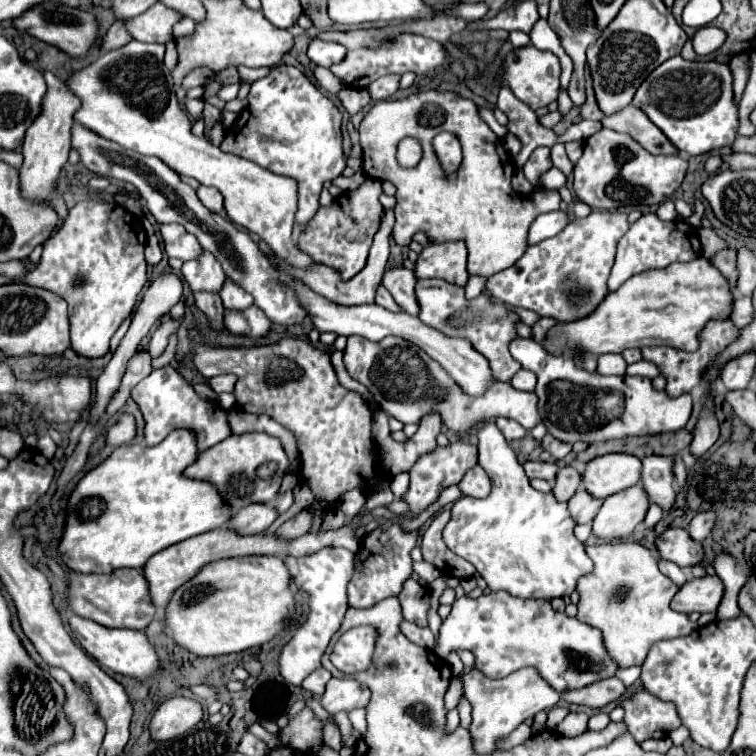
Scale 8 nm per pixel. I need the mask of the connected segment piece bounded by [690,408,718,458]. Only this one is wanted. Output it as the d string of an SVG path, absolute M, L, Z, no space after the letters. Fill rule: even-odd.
M712 408L708 410L706 420L698 420L694 430L694 440L690 444L690 454L700 458L708 452L708 448L718 440L718 420L712 414Z

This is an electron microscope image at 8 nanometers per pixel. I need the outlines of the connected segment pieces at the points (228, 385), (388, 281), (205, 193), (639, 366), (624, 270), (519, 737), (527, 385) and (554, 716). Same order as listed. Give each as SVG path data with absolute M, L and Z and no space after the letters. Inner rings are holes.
M224 374L224 376L216 376L210 380L214 392L234 392L234 384L236 384L236 376L234 374Z
M388 268L384 272L384 280L382 284L386 286L386 290L394 296L394 300L412 316L418 316L418 304L414 300L414 272L406 270L406 268Z
M200 186L196 192L198 192L200 202L202 202L208 210L212 210L212 212L220 212L220 210L222 210L222 194L220 194L216 188Z
M640 360L640 362L636 362L636 364L632 364L632 366L628 366L626 368L626 374L632 374L632 376L644 376L644 378L656 378L660 372L658 372L658 368L652 364L652 362L646 362L646 360Z
M652 212L644 214L630 226L630 230L618 242L616 262L614 262L610 278L608 278L608 288L618 290L630 276L642 272L642 270L666 268L668 264L674 264L674 262L690 262L690 260L698 258L700 254L702 254L702 246L698 240L698 230L694 226L690 226L686 220L662 222Z
M524 722L520 724L512 734L510 734L510 738L506 738L506 740L502 742L502 750L508 750L508 748L512 748L512 746L516 746L516 744L524 742L524 740L528 740L531 736L531 726Z
M520 370L512 382L510 382L516 390L528 390L528 392L534 392L534 386L536 386L536 376L528 370Z
M554 706L554 708L548 712L548 722L546 722L546 726L558 726L558 724L566 718L566 714L570 714L570 708L566 708L566 706Z

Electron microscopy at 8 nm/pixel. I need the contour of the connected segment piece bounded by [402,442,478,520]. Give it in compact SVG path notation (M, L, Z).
M452 442L448 446L436 446L432 452L422 454L416 464L410 468L410 486L404 494L404 502L408 504L408 512L402 514L406 520L416 520L428 506L436 502L436 498L452 484L460 484L464 474L476 466L478 450L474 444L466 442Z

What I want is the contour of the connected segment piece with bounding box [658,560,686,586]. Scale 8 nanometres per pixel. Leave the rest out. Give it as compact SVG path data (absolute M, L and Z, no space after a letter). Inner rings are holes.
M659 560L658 567L662 574L666 574L674 584L678 584L678 586L682 586L684 582L686 582L686 576L684 576L684 572L678 567L676 564L670 561Z

